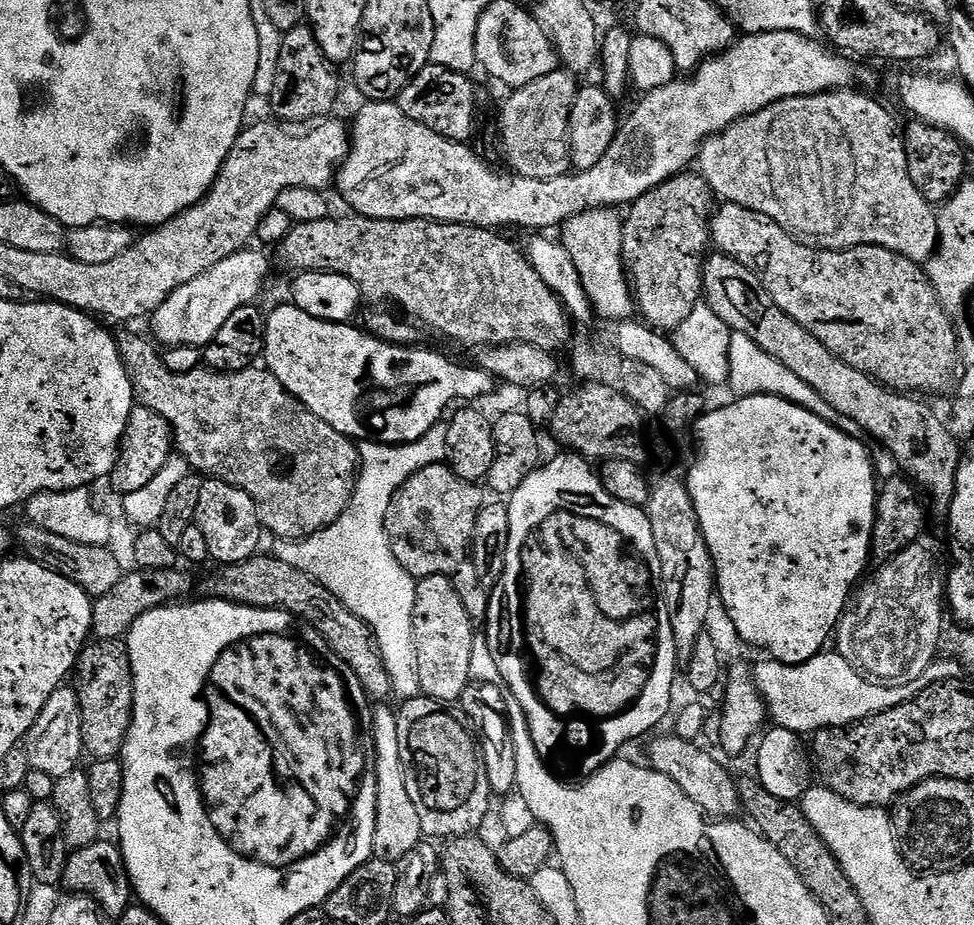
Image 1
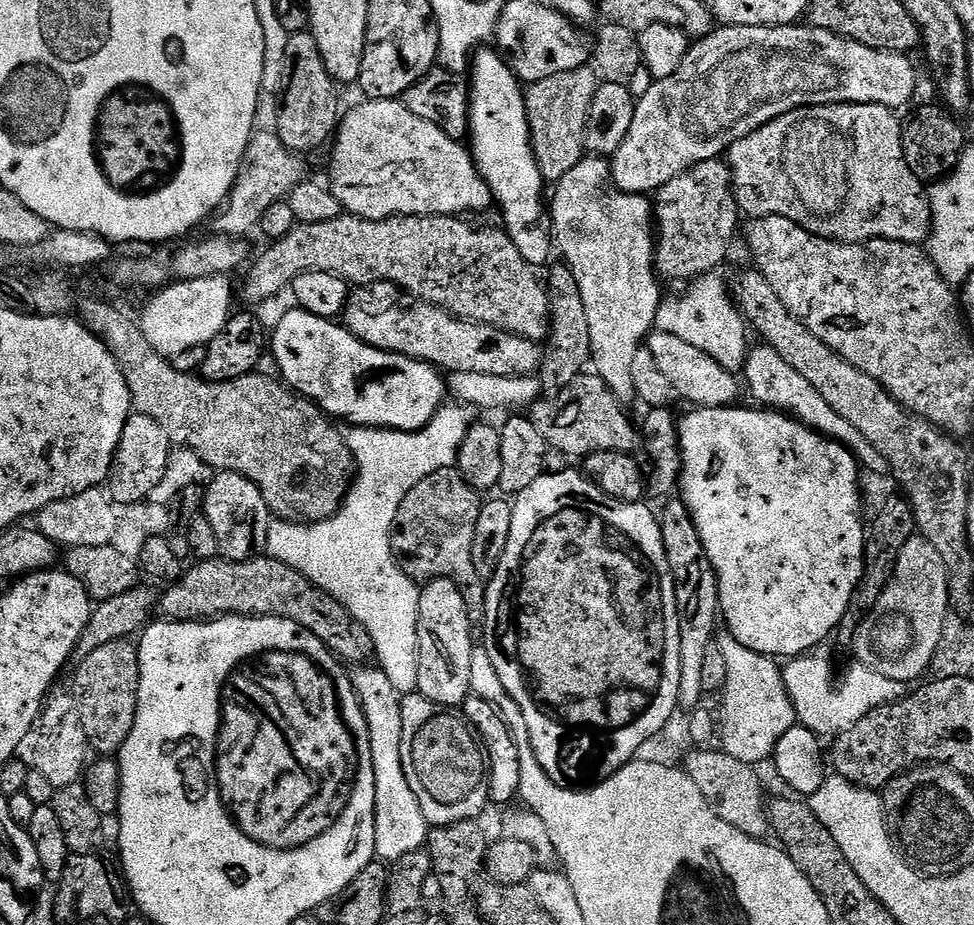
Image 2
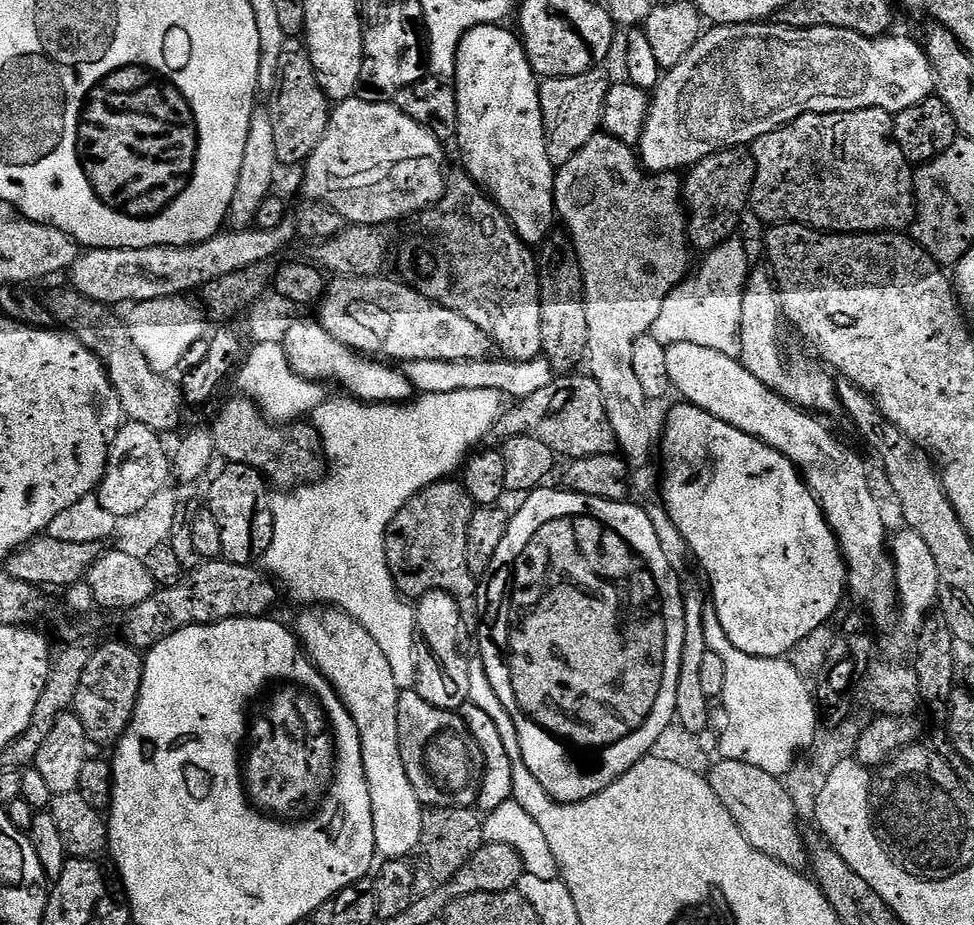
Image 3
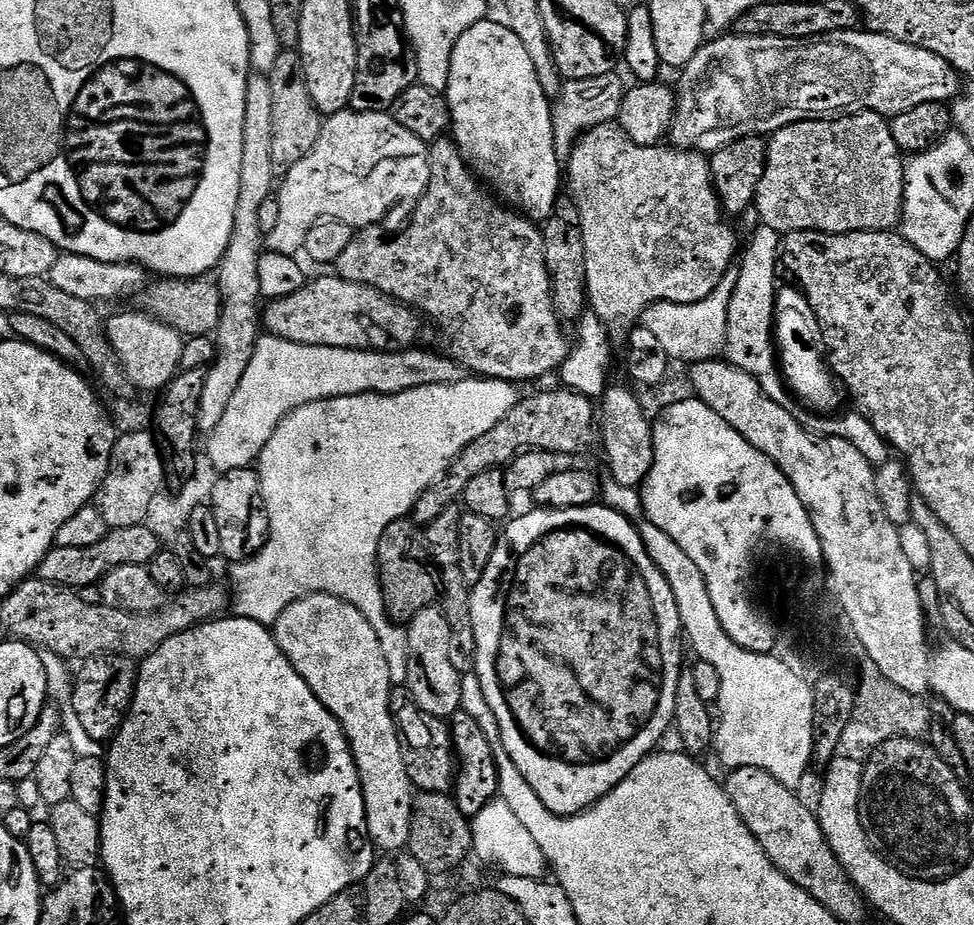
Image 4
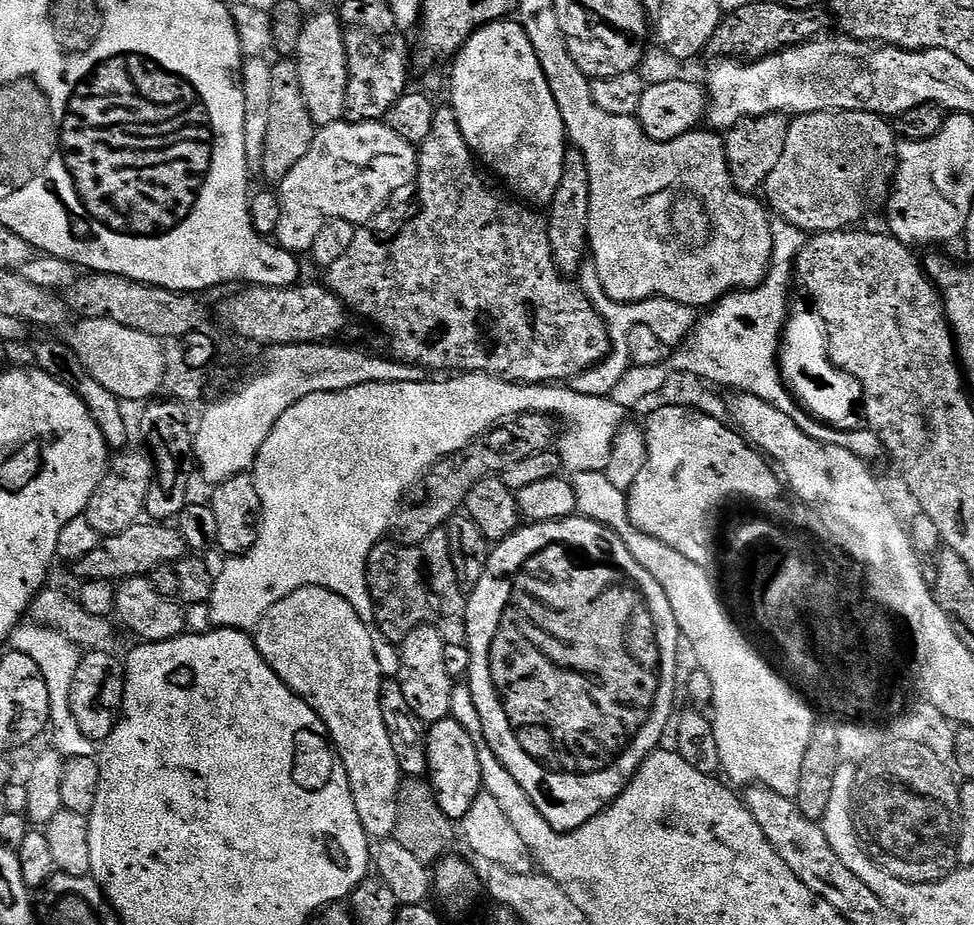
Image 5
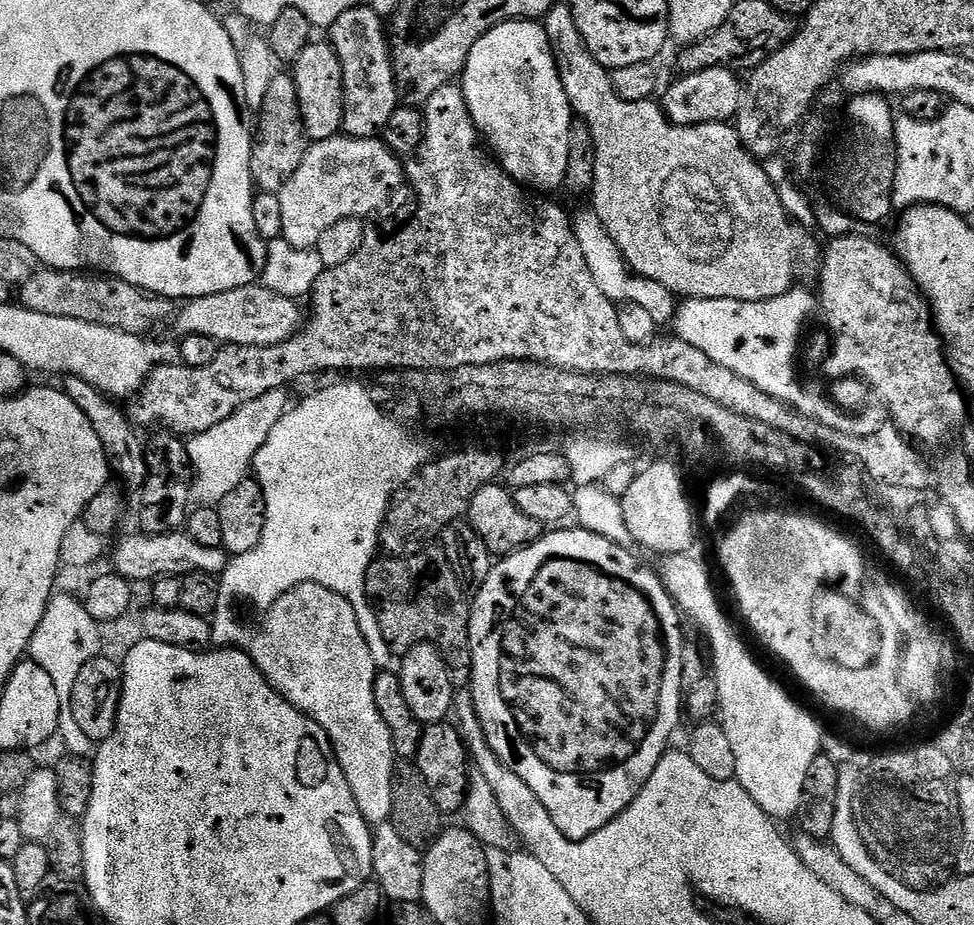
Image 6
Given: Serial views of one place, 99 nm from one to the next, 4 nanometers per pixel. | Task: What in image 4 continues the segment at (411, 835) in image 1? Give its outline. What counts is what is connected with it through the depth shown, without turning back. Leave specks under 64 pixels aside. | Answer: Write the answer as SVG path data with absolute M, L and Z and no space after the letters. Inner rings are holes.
M311 592L286 606L274 625L274 635L282 654L286 654L290 666L294 666L298 674L302 674L306 686L310 686L322 706L326 706L326 710L334 714L346 734L364 791L368 837L381 853L396 854L408 846L412 829L414 789L411 778L406 774L400 733L396 730L394 703L392 704L394 685L386 662L386 649L376 630L377 625L369 617L363 616L353 604L325 592Z

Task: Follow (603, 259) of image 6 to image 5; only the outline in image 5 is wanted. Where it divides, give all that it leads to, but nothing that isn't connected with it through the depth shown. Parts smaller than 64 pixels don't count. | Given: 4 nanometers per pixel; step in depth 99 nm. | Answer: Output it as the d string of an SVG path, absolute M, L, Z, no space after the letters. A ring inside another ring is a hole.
M586 262L578 273L578 284L585 296L588 297L593 308L604 317L609 330L608 337L611 339L608 357L600 361L593 368L571 379L570 387L576 393L586 397L611 397L614 390L623 380L628 368L632 363L628 352L628 336L630 329L636 326L648 326L654 330L664 346L676 344L683 345L684 341L692 334L692 329L698 323L698 312L695 308L688 308L685 304L679 304L673 300L663 300L661 296L653 296L651 300L640 300L636 304L620 304L617 300L611 300L602 286L602 282L596 273L596 265Z

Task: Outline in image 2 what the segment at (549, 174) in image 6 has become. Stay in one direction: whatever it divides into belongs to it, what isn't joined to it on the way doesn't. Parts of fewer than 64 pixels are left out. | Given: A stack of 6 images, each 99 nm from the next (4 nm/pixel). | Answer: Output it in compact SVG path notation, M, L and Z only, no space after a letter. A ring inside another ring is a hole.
M484 46L472 57L470 91L468 131L476 169L488 183L498 208L500 204L500 212L504 215L503 231L508 233L514 246L518 246L518 252L526 262L541 266L551 258L552 252L554 256L554 237L551 215L546 214L546 202L544 206L546 181L540 173L536 155L532 153L525 89L499 51Z

